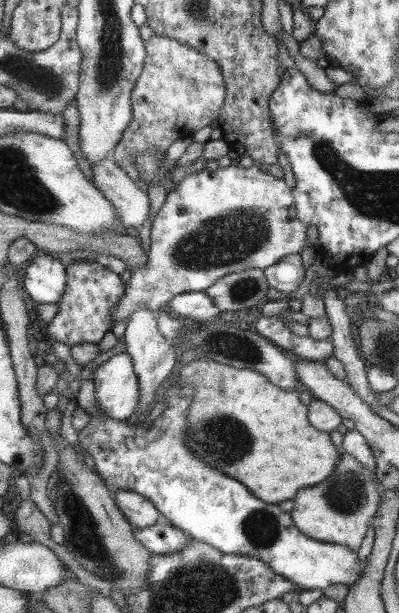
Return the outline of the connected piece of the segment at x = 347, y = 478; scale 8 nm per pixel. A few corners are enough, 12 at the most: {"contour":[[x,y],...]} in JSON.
{"contour":[[342,452],[291,511],[309,538],[357,554],[378,512],[371,471]]}

